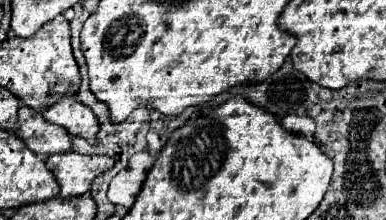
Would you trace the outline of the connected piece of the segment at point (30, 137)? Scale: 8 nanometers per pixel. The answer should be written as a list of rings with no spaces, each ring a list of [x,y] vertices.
[[[28,106],[18,110],[16,134],[36,154],[56,154],[70,150],[68,132],[64,132],[64,128],[54,128],[54,124],[48,124],[40,112]]]

